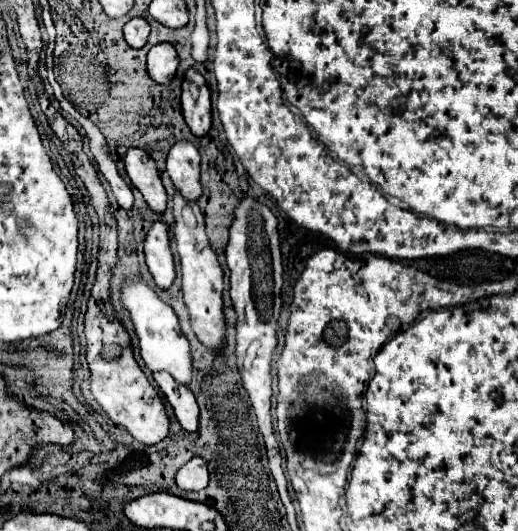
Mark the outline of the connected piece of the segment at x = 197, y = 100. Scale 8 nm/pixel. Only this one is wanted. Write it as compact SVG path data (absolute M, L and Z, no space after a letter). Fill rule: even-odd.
M196 69L186 71L186 83L182 83L182 113L190 127L190 131L198 137L206 135L212 121L212 99L210 89L204 81L204 77ZM190 81L196 83L198 95L190 93Z

